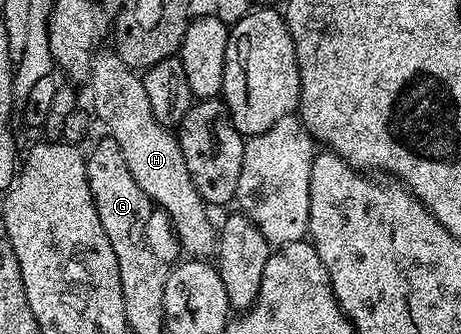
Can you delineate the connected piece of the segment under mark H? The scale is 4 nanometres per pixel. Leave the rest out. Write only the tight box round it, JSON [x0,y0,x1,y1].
[91,48,218,260]

